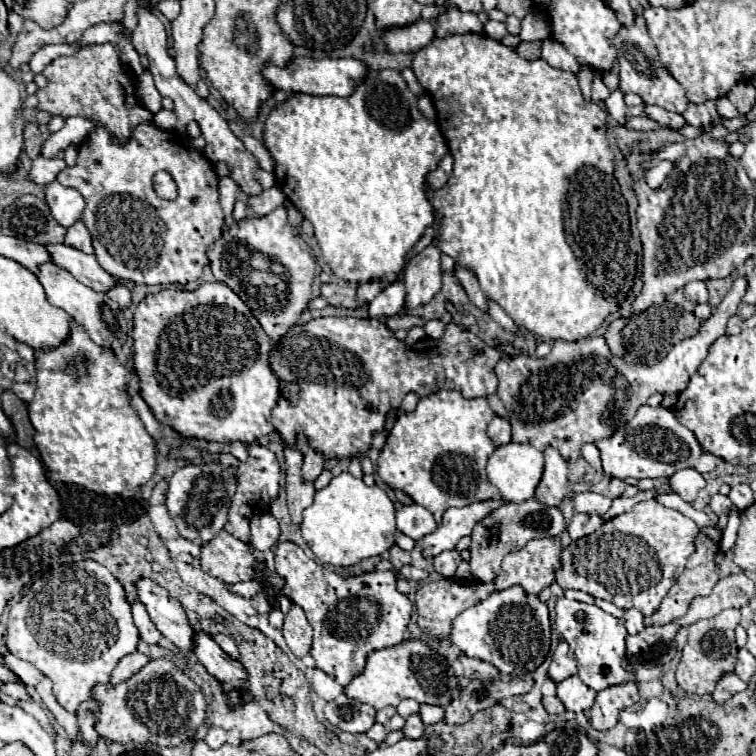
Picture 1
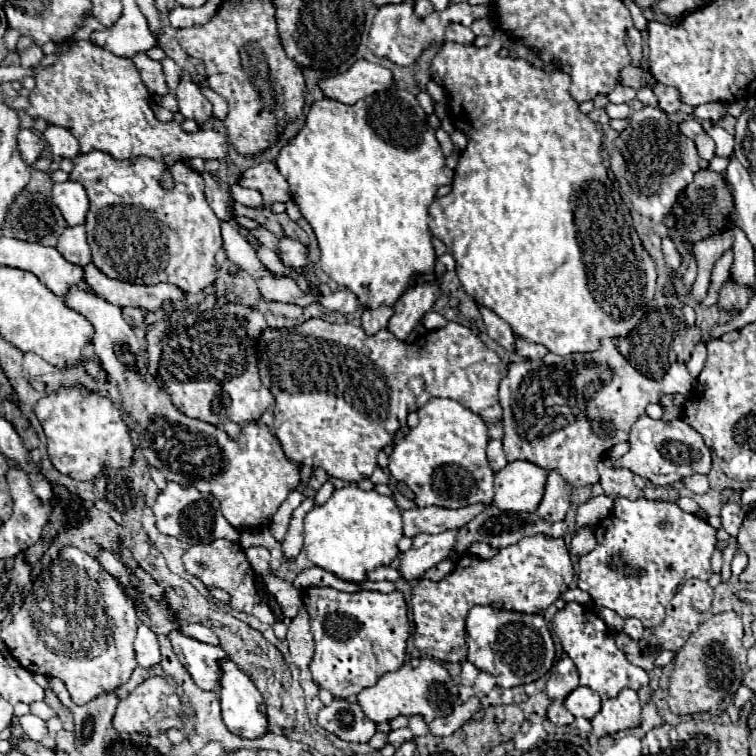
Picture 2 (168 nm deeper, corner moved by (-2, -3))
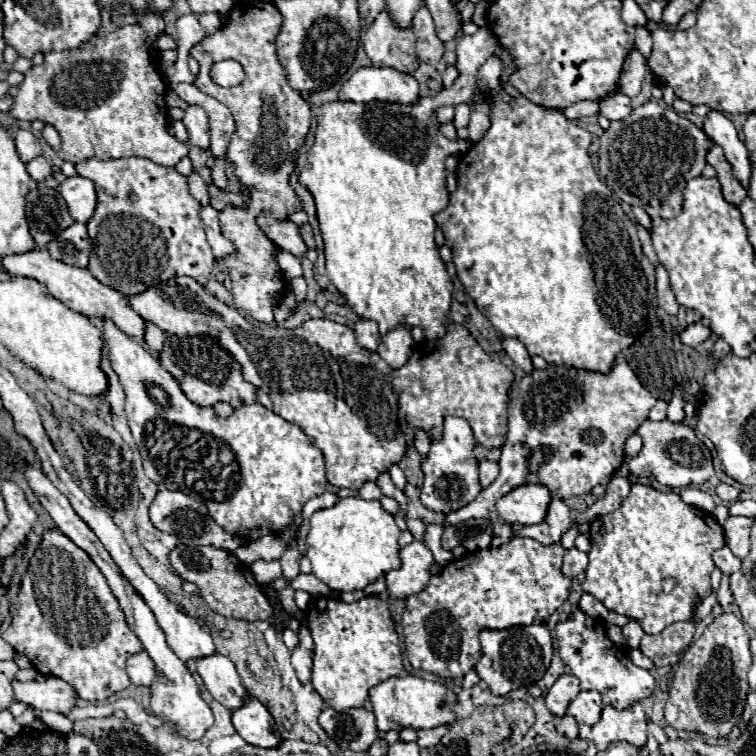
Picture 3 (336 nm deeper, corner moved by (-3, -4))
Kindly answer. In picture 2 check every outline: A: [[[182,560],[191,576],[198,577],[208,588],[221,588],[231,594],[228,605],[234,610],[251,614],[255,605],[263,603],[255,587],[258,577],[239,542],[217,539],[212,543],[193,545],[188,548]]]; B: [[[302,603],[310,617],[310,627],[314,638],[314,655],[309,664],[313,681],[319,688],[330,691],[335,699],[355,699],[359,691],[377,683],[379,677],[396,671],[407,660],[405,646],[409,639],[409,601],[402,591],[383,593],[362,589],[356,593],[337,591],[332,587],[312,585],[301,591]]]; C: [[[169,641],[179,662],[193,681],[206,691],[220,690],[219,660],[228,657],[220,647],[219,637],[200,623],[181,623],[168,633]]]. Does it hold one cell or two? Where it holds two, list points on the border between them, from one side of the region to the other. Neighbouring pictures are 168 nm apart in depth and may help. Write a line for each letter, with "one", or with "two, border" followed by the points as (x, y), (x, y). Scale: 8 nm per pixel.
A: one
B: one
C: two, border (179, 626), (179, 629), (185, 634), (197, 640), (219, 646)

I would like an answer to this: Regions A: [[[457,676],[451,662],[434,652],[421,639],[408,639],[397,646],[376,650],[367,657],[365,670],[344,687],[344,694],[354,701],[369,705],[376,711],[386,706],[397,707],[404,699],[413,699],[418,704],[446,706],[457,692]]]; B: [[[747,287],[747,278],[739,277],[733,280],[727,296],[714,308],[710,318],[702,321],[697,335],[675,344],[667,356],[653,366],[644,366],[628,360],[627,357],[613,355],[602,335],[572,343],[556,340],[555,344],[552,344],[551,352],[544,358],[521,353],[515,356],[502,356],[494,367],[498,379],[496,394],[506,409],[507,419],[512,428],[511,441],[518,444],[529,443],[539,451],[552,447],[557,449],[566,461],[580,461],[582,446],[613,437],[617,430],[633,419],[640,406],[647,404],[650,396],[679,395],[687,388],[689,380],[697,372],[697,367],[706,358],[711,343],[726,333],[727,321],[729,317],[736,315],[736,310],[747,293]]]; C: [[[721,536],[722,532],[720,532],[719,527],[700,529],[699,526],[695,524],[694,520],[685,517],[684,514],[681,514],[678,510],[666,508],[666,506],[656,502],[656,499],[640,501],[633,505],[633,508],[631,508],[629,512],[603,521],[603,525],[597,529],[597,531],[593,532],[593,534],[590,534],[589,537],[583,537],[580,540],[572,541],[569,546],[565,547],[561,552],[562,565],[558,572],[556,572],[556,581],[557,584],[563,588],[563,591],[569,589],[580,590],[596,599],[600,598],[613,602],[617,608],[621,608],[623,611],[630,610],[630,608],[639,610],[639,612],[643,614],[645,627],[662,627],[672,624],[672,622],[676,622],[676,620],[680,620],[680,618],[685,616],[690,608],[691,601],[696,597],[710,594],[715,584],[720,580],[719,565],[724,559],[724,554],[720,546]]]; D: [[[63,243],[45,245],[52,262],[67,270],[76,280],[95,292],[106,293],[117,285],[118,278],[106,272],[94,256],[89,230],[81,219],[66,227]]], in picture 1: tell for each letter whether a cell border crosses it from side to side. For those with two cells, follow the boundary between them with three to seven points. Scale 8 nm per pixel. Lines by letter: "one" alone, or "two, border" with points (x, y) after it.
A: one
B: one
C: two, border (700, 529), (693, 541), (694, 551), (684, 568), (658, 608), (644, 617)
D: two, border (63, 243), (78, 249), (93, 255)

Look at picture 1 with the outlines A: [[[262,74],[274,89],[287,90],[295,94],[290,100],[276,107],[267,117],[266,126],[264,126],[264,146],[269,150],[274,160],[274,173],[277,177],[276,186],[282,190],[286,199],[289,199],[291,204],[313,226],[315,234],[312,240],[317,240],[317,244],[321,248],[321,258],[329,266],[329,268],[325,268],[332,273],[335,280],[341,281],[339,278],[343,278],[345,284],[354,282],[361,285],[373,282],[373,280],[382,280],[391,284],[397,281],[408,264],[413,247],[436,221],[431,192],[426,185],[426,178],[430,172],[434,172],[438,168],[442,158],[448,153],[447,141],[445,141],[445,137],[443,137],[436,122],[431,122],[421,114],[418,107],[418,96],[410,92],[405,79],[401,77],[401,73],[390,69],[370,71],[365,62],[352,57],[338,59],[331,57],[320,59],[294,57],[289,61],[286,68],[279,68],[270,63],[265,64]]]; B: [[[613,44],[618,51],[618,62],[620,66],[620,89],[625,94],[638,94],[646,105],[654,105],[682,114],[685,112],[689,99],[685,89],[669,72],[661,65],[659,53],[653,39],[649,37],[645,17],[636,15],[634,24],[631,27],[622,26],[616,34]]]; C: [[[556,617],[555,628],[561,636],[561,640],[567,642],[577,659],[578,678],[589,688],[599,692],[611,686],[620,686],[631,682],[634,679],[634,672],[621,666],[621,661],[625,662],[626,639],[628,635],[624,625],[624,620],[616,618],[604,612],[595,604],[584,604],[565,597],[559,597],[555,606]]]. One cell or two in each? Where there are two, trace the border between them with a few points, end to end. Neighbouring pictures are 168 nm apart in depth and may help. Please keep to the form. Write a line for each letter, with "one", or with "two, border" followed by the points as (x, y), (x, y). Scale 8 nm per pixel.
A: two, border (369, 70), (349, 95), (310, 95), (300, 92), (295, 94)
B: one
C: one

